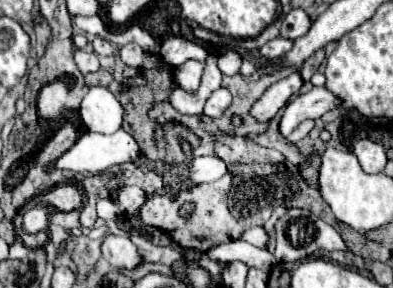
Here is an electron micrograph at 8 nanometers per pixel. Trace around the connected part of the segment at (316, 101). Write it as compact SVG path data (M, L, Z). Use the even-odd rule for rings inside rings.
M326 86L312 88L308 94L296 96L284 108L284 114L282 114L282 120L280 120L280 132L284 136L288 136L302 120L306 120L306 118L318 120L322 114L338 108L340 104L342 104L342 100L338 96L334 96L330 90L326 90Z

